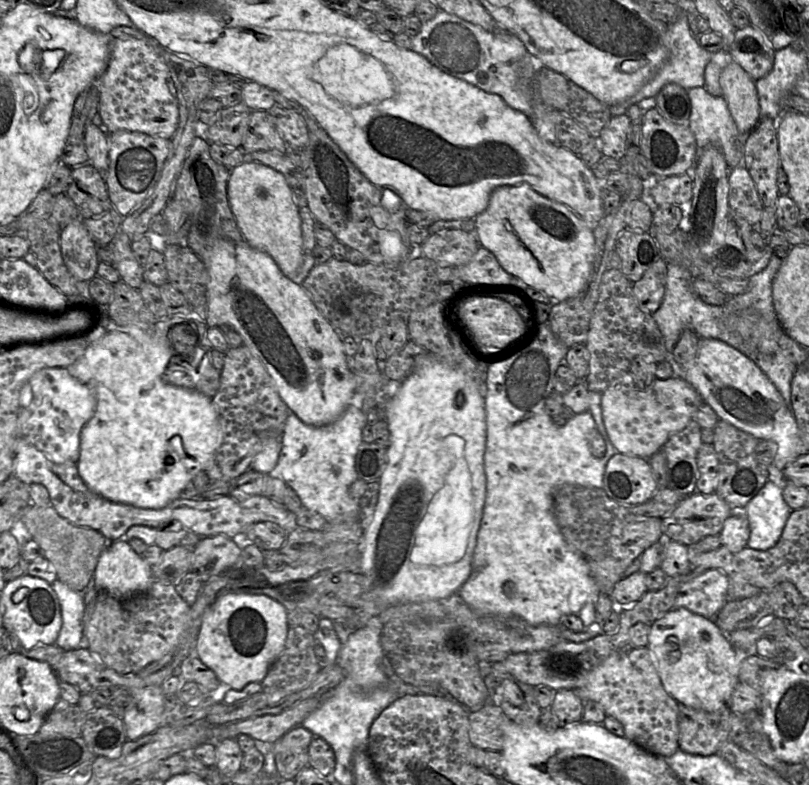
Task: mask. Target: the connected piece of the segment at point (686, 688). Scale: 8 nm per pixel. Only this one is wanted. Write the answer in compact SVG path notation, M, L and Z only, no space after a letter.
M674 607L670 611L668 611L662 618L657 619L650 625L650 631L648 634L648 645L647 649L650 653L650 660L655 667L657 674L662 682L664 689L680 704L684 704L686 706L704 710L707 712L714 712L719 710L725 705L729 707L729 699L737 685L740 681L739 679L739 670L741 661L743 659L743 655L739 654L738 651L732 646L730 641L728 640L727 634L725 634L715 623L713 619L706 618L704 616L697 615L692 613L688 609L684 607Z

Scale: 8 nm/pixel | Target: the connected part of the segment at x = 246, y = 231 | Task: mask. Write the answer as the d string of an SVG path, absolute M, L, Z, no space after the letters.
M245 160L230 170L227 195L236 224L244 240L270 255L284 275L294 281L305 253L299 209L292 189L279 171Z

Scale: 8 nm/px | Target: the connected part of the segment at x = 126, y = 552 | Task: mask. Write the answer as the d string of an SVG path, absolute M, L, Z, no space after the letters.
M125 539L108 542L94 573L98 589L120 600L147 592L155 580L152 567Z

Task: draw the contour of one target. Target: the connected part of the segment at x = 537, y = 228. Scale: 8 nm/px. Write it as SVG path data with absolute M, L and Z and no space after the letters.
M528 183L502 186L493 191L488 207L474 221L479 245L489 250L506 272L555 302L573 298L586 288L595 255L593 227L566 205L539 194Z

